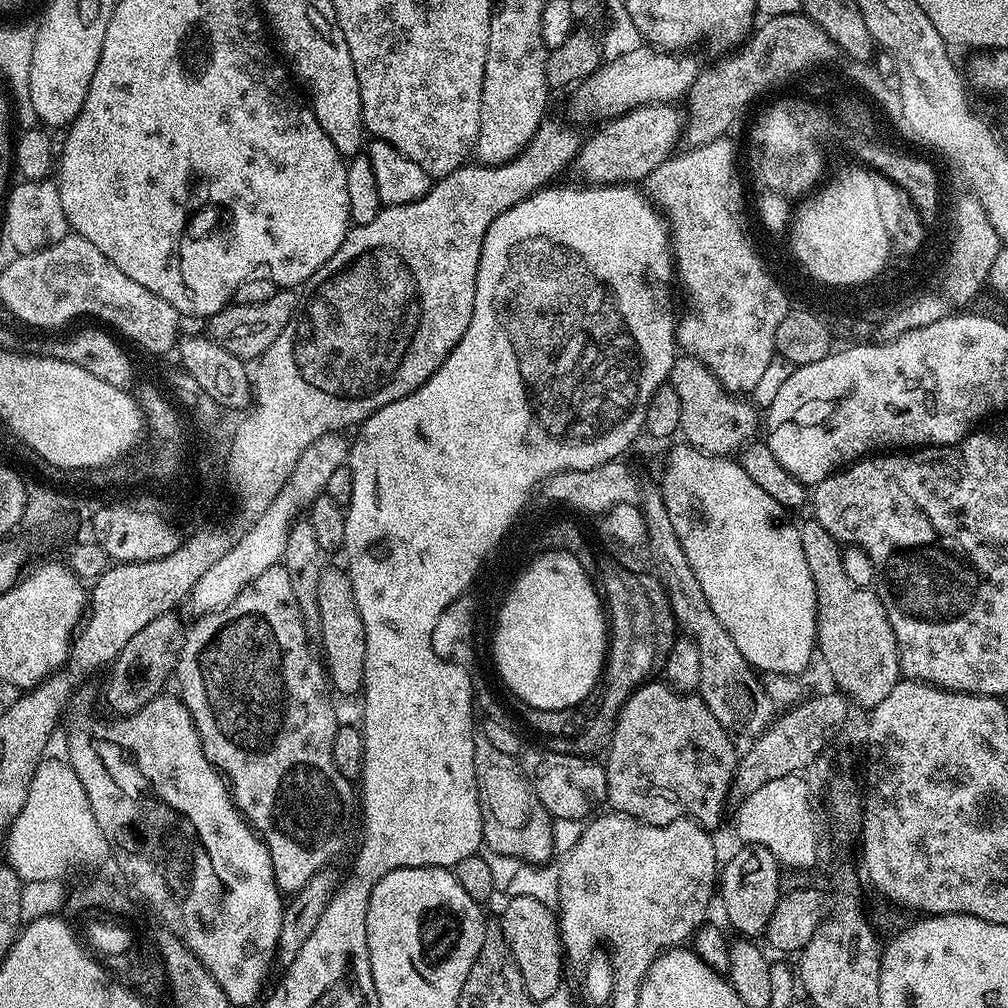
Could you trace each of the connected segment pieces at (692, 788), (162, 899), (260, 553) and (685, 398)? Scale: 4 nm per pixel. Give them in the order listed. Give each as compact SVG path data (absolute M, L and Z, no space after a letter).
M649 682L636 688L616 716L616 725L606 744L608 760L604 764L604 773L607 803L611 811L632 815L642 823L666 826L687 817L704 828L715 830L724 816L724 803L730 800L738 748L728 737L731 736L729 729L722 727L718 718L710 714L710 706L706 706L698 694L678 692L667 682L656 683Z
M161 694L154 697L150 702L146 702L146 706L142 706L137 712L132 712L123 718L92 721L88 716L78 717L68 732L66 759L72 765L74 774L78 774L78 782L82 782L82 790L86 790L86 798L90 798L90 810L94 810L94 818L98 822L98 827L102 829L102 834L106 834L106 842L112 848L114 864L124 871L126 879L132 880L133 886L136 887L135 895L141 901L144 899L164 919L163 927L167 931L173 932L177 938L184 941L184 945L197 956L204 969L212 975L214 982L222 986L226 998L233 1006L252 1004L256 999L257 1001L261 999L265 991L264 979L267 978L268 971L271 970L276 960L278 934L282 930L282 914L286 900L280 889L276 887L274 866L268 848L264 845L263 840L253 832L243 814L236 809L236 803L232 801L232 793L224 777L205 758L200 735L196 732L196 725L193 724L192 716L184 705L184 701L179 695L168 695Z
M331 432L321 436L306 448L302 458L298 458L298 466L294 466L286 486L278 490L278 498L274 498L274 502L266 506L266 514L262 514L262 518L258 518L258 522L250 526L246 535L225 556L218 558L218 562L214 562L214 566L210 566L210 570L206 570L202 578L198 578L198 582L186 599L186 607L192 611L193 617L225 608L234 598L238 598L238 594L242 594L246 585L254 582L254 578L258 578L258 574L262 574L268 568L277 567L283 561L286 538L293 524L309 505L312 505L318 497L325 495L324 487L330 479L330 474L347 465L350 444L345 438L346 436L341 433Z
M677 355L667 383L674 386L682 405L679 435L689 448L697 448L708 456L735 457L756 436L756 404L743 395L727 392L715 374L696 356Z

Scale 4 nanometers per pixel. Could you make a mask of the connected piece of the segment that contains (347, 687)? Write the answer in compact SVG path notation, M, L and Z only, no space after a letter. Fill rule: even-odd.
M325 567L318 586L318 610L320 630L318 638L324 642L323 657L331 687L344 696L352 696L364 686L366 662L366 626L362 626L362 614L358 614L358 598L354 598L354 586L343 567Z

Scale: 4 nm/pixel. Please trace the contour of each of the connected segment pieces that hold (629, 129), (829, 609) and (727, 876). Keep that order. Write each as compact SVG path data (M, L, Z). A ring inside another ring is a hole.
M643 104L601 123L592 137L585 139L574 161L581 181L589 185L632 184L643 181L663 160L677 151L682 140L685 117L671 104ZM640 180L640 181L636 181Z
M815 518L799 525L802 550L816 591L816 646L837 689L853 705L871 710L902 679L900 655L886 610L872 588L854 586L842 567L842 547Z
M744 844L725 864L723 861L718 876L718 900L724 903L724 916L736 934L760 938L767 933L770 914L774 914L774 906L782 895L780 872L782 868L774 854L757 844Z

